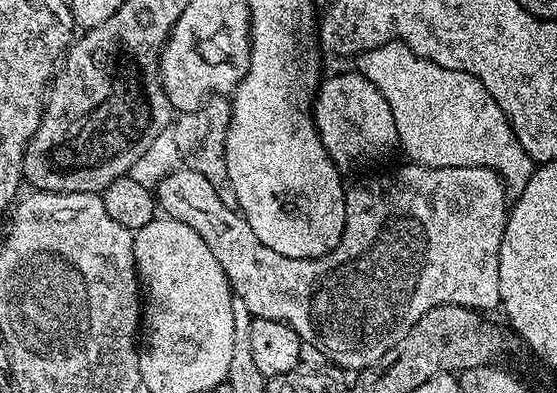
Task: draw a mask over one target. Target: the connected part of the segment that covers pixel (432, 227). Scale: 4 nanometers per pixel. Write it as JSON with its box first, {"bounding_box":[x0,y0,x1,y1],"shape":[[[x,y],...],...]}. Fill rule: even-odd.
{"bounding_box":[155,163,507,371],"shape":[[[416,163],[404,164],[398,169],[391,170],[390,173],[377,173],[374,177],[365,177],[362,181],[355,182],[353,186],[350,184],[345,190],[345,226],[339,243],[330,253],[308,259],[295,259],[287,255],[279,255],[279,251],[271,251],[271,247],[259,243],[255,231],[251,231],[251,227],[240,212],[227,207],[227,203],[223,203],[223,199],[219,199],[219,193],[215,191],[215,187],[211,187],[211,183],[207,183],[207,179],[203,179],[203,175],[199,175],[199,171],[188,167],[178,167],[172,173],[166,173],[155,186],[155,196],[160,212],[164,216],[179,223],[187,223],[187,227],[191,227],[191,231],[195,231],[195,235],[199,235],[199,239],[203,239],[203,243],[207,243],[207,247],[211,247],[211,255],[215,255],[215,259],[219,259],[219,267],[223,267],[223,271],[227,275],[233,296],[243,299],[247,311],[253,317],[275,319],[279,323],[287,323],[287,327],[291,327],[291,331],[295,331],[295,335],[299,335],[301,342],[308,348],[310,345],[311,348],[318,349],[326,357],[326,362],[332,363],[344,371],[350,371],[350,369],[360,371],[369,365],[374,365],[379,359],[383,359],[383,355],[387,355],[387,351],[391,351],[391,347],[395,347],[395,343],[399,343],[399,339],[403,339],[403,335],[407,335],[407,331],[411,331],[411,327],[415,323],[419,323],[419,319],[423,319],[423,315],[427,315],[427,311],[431,311],[435,307],[462,305],[468,309],[486,311],[485,309],[493,308],[496,310],[501,304],[499,247],[503,243],[503,231],[507,216],[507,201],[505,205],[507,186],[501,176],[495,171],[483,167],[439,167],[436,169]]]}

